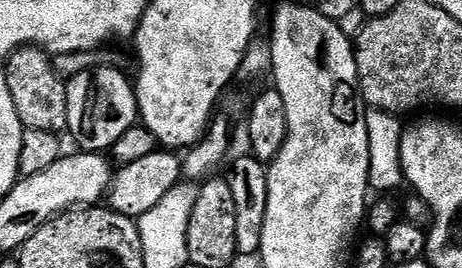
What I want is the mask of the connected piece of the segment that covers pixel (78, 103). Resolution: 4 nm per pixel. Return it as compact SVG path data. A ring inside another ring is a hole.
M111 65L97 66L67 79L68 130L76 137L80 148L111 148L126 132L126 128L137 125L136 91L133 83L120 70Z

